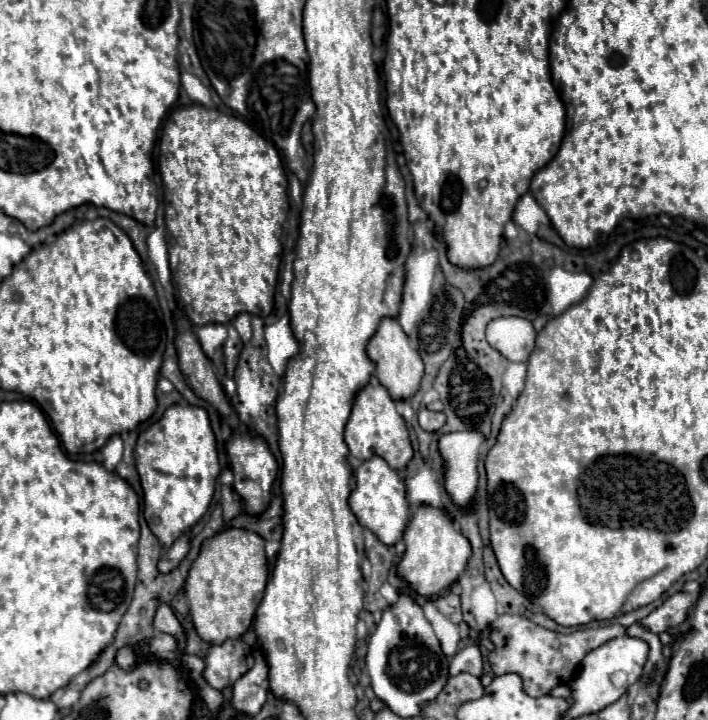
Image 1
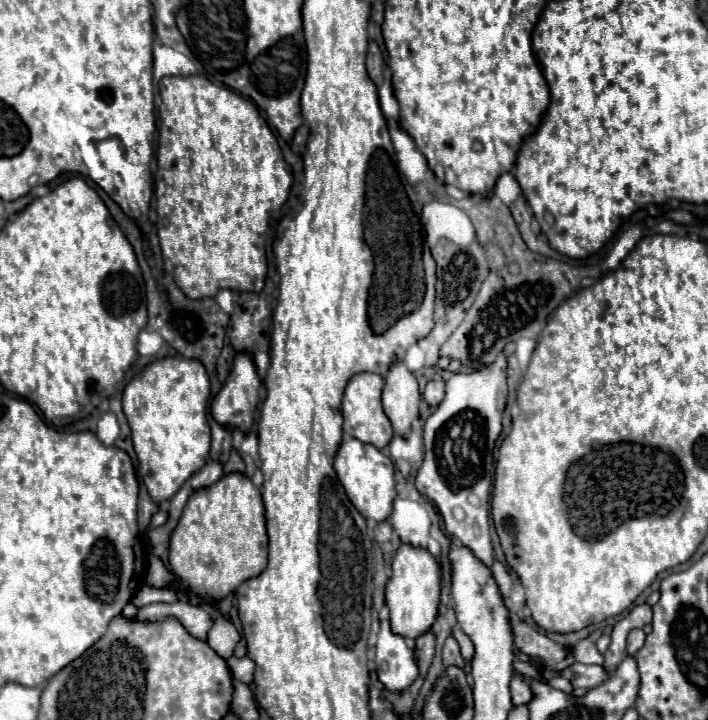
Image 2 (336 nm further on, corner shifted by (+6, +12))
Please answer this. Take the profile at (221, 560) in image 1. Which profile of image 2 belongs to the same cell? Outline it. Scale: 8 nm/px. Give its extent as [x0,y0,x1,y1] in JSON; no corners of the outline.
[170,472,268,600]

